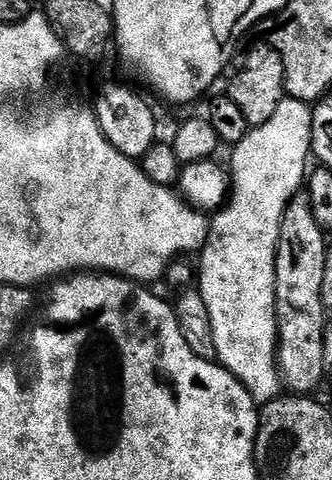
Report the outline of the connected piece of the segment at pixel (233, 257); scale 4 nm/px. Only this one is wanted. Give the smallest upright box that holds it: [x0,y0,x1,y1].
[197,97,313,397]

